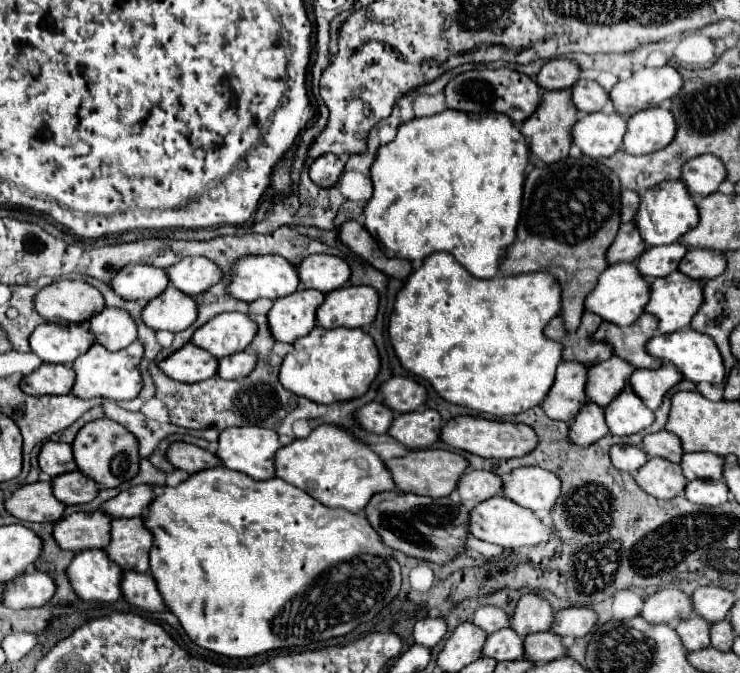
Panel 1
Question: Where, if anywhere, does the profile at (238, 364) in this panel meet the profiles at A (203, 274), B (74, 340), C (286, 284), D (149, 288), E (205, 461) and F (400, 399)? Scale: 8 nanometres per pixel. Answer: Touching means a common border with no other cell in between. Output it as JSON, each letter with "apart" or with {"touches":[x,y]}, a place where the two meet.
{"A":"apart","B":"apart","C":"apart","D":"apart","E":"apart","F":"apart"}

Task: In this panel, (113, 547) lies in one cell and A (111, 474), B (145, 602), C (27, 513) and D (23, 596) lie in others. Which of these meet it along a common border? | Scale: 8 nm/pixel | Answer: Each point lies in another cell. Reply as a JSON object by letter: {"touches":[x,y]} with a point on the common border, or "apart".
{"A":"apart","B":{"touches":[136,571]},"C":"apart","D":"apart"}

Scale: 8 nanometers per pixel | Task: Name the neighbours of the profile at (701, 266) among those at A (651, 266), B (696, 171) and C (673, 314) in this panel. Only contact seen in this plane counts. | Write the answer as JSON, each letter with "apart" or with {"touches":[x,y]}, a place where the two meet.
{"A":{"touches":[681,259]},"B":"apart","C":{"touches":[690,276]}}

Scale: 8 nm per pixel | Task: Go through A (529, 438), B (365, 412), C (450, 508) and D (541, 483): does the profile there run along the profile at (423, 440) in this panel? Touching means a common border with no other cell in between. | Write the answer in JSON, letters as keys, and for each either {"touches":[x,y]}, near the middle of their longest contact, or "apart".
{"A":{"touches":[440,430]},"B":{"touches":[390,423]},"C":"apart","D":"apart"}

